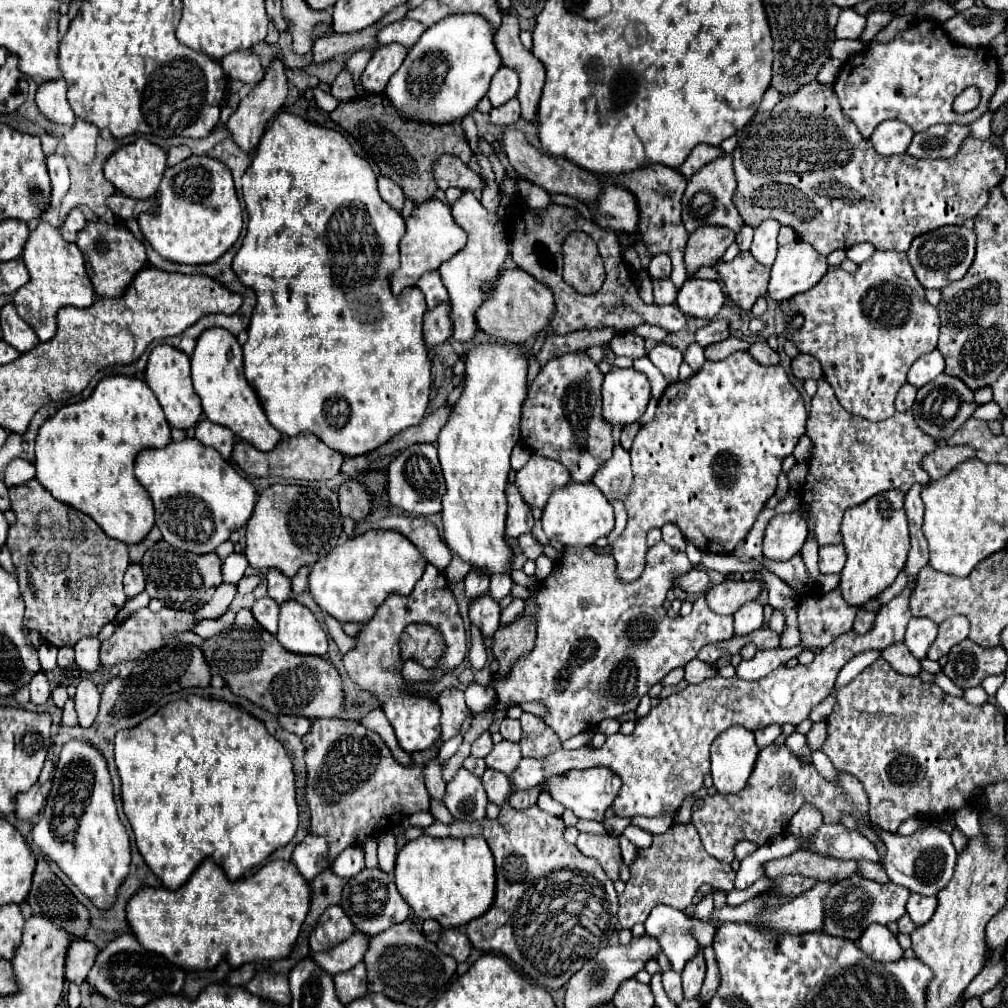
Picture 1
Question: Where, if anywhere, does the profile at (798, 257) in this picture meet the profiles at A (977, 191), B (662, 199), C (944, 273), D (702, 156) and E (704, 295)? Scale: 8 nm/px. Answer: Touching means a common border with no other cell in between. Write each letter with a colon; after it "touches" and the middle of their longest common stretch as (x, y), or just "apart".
A: touches (811, 246)
B: apart
C: apart
D: apart
E: apart

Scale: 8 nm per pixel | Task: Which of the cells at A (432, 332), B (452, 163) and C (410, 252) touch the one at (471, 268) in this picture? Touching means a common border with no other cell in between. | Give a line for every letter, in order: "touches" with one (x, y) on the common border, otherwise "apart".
A: touches (449, 318)
B: touches (471, 192)
C: touches (463, 229)

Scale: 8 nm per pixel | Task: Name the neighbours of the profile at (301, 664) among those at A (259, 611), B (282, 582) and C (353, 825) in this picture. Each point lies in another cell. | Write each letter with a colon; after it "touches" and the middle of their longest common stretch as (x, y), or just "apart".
A: touches (260, 623)
B: apart
C: touches (325, 717)

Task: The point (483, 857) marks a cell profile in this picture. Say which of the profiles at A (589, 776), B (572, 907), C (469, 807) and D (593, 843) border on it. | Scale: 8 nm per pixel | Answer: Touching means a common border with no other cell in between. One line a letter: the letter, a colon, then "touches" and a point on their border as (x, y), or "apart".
A: apart
B: touches (493, 863)
C: apart
D: apart

